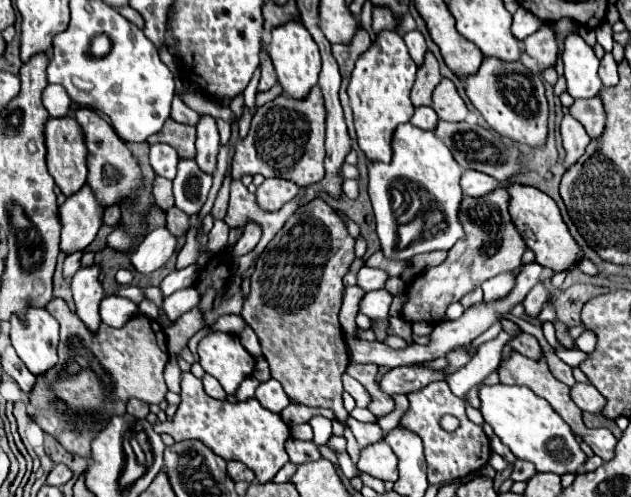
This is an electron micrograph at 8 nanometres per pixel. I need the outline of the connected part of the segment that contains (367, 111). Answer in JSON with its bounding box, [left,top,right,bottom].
[347,31,417,161]

